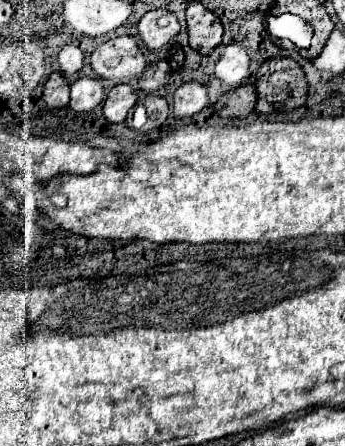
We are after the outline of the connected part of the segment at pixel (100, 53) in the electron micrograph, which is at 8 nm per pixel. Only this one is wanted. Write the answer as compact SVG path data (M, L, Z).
M118 36L106 40L90 54L92 70L106 80L124 82L126 78L136 78L146 66L146 58L138 48L136 38Z

